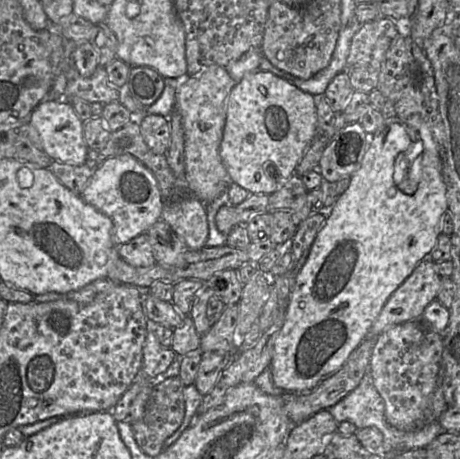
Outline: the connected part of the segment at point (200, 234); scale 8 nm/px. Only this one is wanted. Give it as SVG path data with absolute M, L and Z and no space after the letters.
M197 197L164 201L161 219L169 224L189 250L206 247L209 235L206 204Z

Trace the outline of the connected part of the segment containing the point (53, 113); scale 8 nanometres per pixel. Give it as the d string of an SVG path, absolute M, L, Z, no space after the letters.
M43 100L31 112L29 123L37 130L44 151L53 161L70 165L85 164L88 147L83 137L83 122L67 100Z

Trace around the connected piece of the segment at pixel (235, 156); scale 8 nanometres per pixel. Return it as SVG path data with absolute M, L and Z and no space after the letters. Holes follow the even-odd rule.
M253 71L236 83L229 94L220 157L233 183L252 194L271 195L295 173L317 133L313 95L271 72ZM269 165L276 167L275 177L267 173Z

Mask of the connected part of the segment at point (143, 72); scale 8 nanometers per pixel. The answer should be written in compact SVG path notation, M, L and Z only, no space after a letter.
M138 66L130 69L127 87L130 94L145 107L149 107L160 97L164 84L164 77L151 67Z

